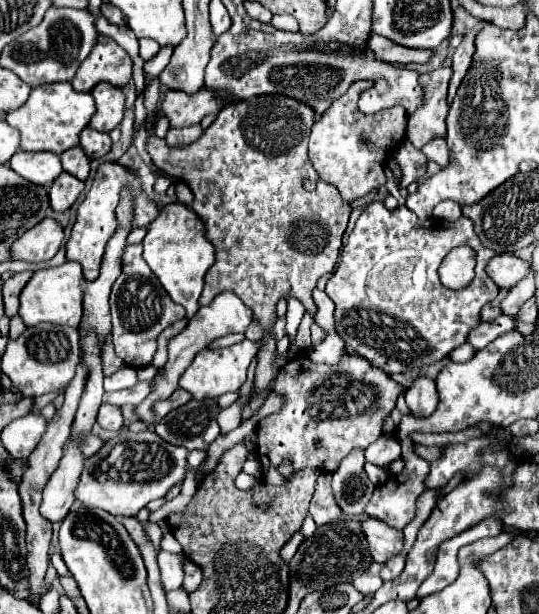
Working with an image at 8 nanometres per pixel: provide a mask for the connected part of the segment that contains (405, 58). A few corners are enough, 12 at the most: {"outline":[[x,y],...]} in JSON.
{"outline":[[374,32],[368,46],[388,64],[425,63],[435,50],[398,46]]}

